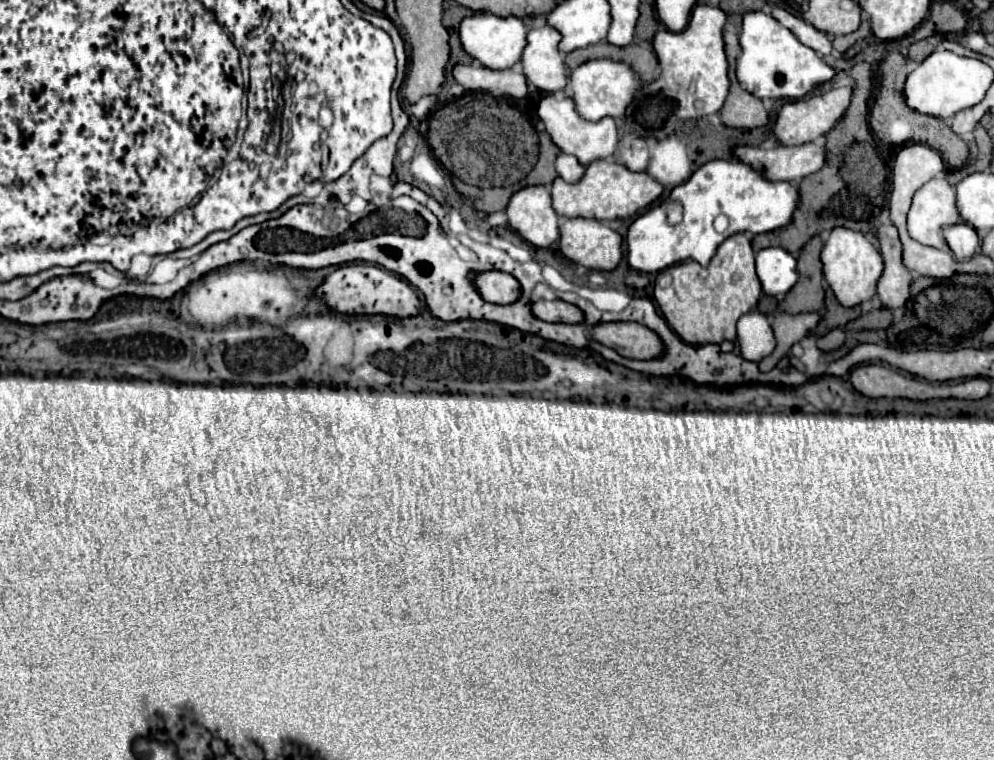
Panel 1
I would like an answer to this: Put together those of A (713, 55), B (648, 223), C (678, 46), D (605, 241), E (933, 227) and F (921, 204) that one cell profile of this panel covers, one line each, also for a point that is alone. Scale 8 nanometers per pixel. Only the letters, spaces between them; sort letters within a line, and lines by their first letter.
A C
B
D
E F

